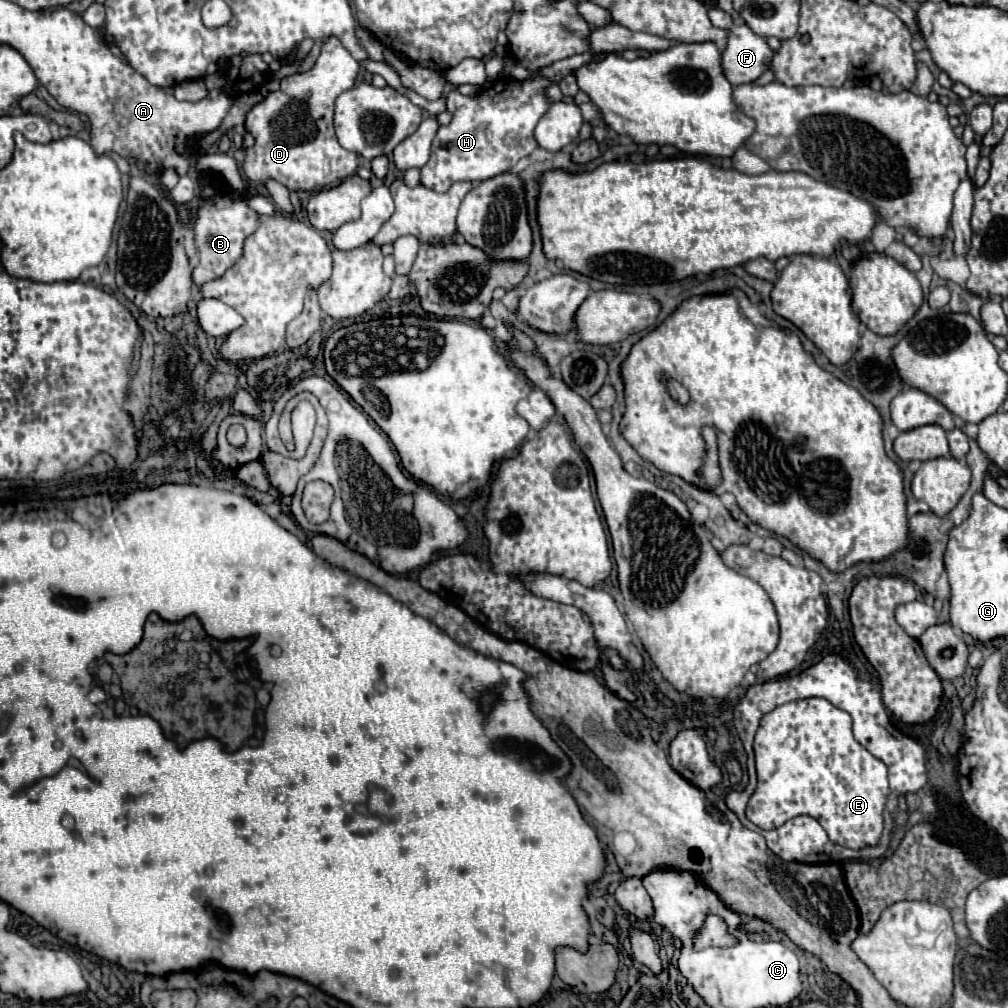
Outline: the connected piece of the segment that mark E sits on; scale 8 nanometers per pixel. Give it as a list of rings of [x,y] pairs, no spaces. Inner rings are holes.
[[[802,699],[770,711],[756,733],[754,741],[758,787],[746,807],[748,819],[760,829],[776,829],[796,815],[812,815],[820,821],[832,843],[848,849],[878,845],[884,829],[884,805],[888,799],[886,765],[870,755],[852,735],[852,717],[826,699]]]

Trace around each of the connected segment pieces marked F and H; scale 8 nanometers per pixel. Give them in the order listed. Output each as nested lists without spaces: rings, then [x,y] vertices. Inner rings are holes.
[[[718,7],[710,9],[708,15],[710,15],[710,19],[714,17],[714,23],[716,23],[716,17],[720,17],[722,23],[724,23],[724,27],[730,29],[728,47],[726,47],[726,51],[722,53],[722,67],[724,67],[724,75],[728,75],[728,81],[730,81],[732,85],[752,83],[752,81],[756,81],[766,69],[770,69],[772,59],[774,59],[774,51],[768,47],[768,43],[766,43],[764,37],[752,33],[752,29],[750,29],[748,25],[740,25],[740,27],[734,25],[732,19],[730,19],[730,15],[728,15],[728,13],[722,13],[722,9],[718,9]]]
[[[534,71],[534,75],[524,81],[516,81],[508,77],[496,79],[492,87],[482,89],[476,95],[462,95],[456,89],[448,91],[446,111],[452,115],[452,121],[438,129],[436,145],[432,147],[430,161],[422,167],[422,185],[434,191],[448,191],[448,187],[456,181],[486,181],[490,177],[506,173],[520,159],[528,157],[538,147],[534,139],[534,127],[552,105],[552,101],[546,97],[546,89],[550,85],[552,85],[550,79],[540,75],[540,71]]]

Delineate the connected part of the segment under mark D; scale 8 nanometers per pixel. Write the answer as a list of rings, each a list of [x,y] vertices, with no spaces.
[[[332,35],[324,41],[320,57],[308,73],[302,73],[302,75],[294,73],[290,77],[284,77],[280,81],[278,91],[270,93],[264,101],[254,105],[246,117],[246,131],[256,137],[256,145],[246,151],[246,159],[242,165],[246,177],[254,183],[264,183],[266,179],[272,177],[272,179],[284,183],[290,191],[314,191],[314,189],[338,185],[346,177],[354,175],[360,165],[360,157],[352,151],[346,151],[338,143],[332,119],[334,119],[336,97],[354,87],[358,71],[360,71],[358,61],[352,59],[352,55],[344,49],[340,39]]]

